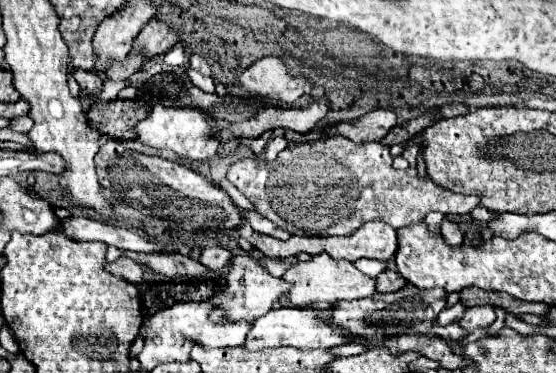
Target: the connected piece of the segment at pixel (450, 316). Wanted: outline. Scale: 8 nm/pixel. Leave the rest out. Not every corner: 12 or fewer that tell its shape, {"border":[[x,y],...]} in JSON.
{"border":[[461,303],[443,309],[435,325],[449,325],[463,317]]}

